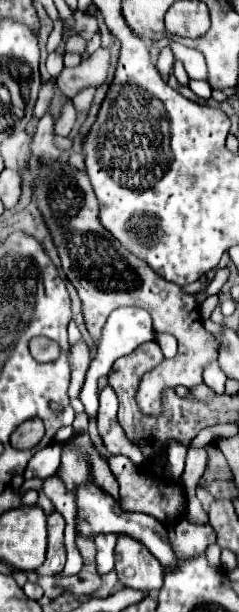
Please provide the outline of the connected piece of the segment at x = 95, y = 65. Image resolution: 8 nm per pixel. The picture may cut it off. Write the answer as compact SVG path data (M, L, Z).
M100 47L86 59L86 63L80 63L74 69L64 69L56 77L56 85L66 97L74 97L86 87L100 87L107 79L109 67L110 51L106 47Z

